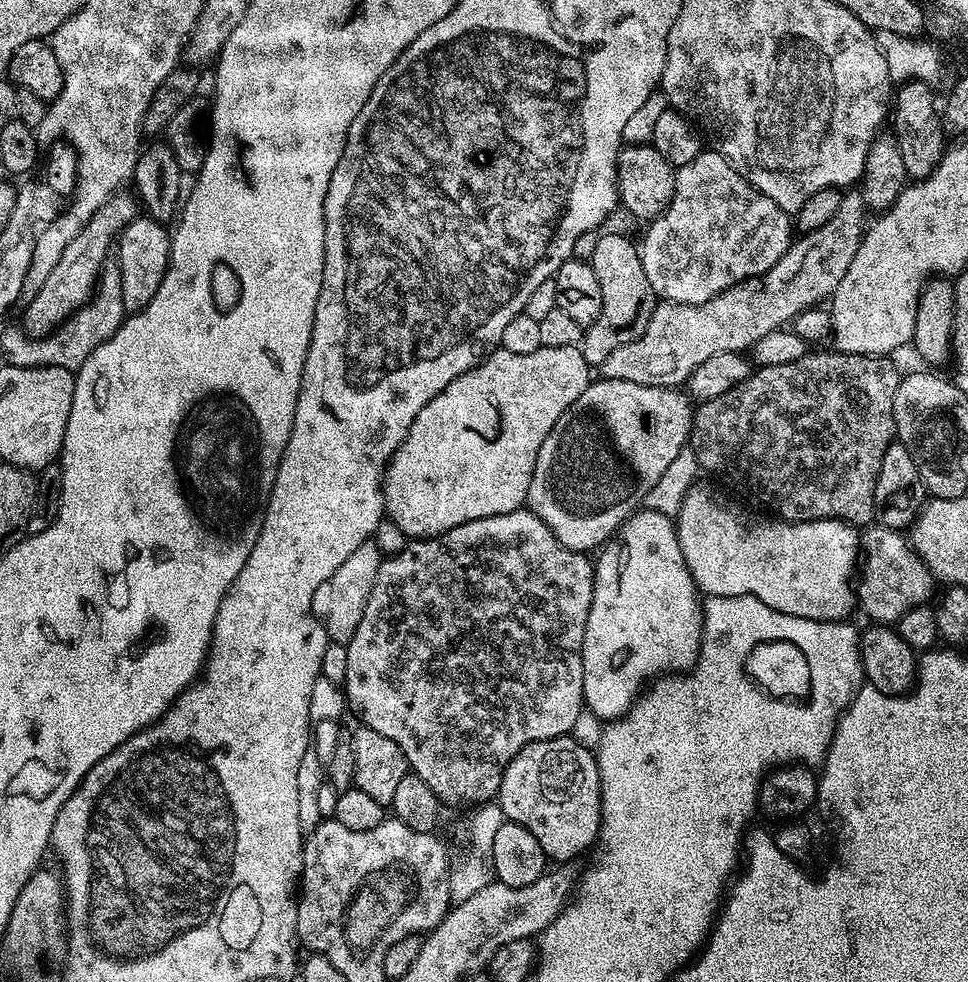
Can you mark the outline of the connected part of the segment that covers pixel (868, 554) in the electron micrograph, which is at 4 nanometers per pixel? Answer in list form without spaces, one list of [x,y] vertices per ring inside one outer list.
[[[879,526],[865,527],[862,532],[862,567],[854,591],[859,611],[861,608],[872,619],[869,621],[880,626],[895,625],[902,614],[906,614],[906,610],[919,604],[928,604],[936,592],[935,576],[920,560],[911,543],[900,536],[903,535],[895,528]]]

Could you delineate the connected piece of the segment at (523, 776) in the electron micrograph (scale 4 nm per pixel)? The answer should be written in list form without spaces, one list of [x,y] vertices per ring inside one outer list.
[[[571,735],[530,742],[506,766],[498,793],[498,803],[505,820],[526,826],[549,861],[572,862],[588,847],[597,843],[600,834],[600,767],[591,748],[584,748]]]

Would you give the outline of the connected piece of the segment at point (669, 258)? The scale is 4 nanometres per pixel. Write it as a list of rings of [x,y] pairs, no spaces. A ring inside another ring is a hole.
[[[702,150],[690,162],[679,165],[675,169],[675,174],[674,194],[672,195],[671,202],[668,203],[668,208],[661,216],[657,216],[655,220],[645,227],[648,229],[644,232],[644,241],[639,241],[638,244],[642,270],[646,270],[646,278],[661,301],[669,304],[701,304],[702,302],[710,302],[710,298],[714,298],[719,292],[724,292],[730,286],[741,284],[744,280],[760,276],[766,270],[770,270],[770,266],[774,266],[774,262],[778,262],[778,258],[782,258],[782,254],[788,251],[788,245],[794,236],[794,228],[790,223],[789,213],[783,212],[770,198],[766,198],[766,194],[758,191],[745,176],[738,174],[738,170],[730,161],[722,158],[722,154],[711,150]]]

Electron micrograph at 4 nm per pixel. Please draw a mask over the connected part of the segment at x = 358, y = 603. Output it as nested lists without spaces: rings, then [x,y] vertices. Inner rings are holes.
[[[371,540],[362,542],[330,578],[314,590],[314,602],[312,612],[318,618],[318,622],[326,630],[329,641],[333,644],[347,644],[350,638],[354,638],[354,630],[358,630],[358,622],[362,622],[362,610],[366,610],[366,602],[370,598],[370,590],[374,590],[374,578],[378,574],[378,566],[382,554],[378,546]]]

